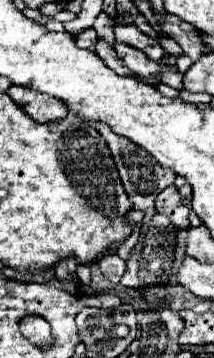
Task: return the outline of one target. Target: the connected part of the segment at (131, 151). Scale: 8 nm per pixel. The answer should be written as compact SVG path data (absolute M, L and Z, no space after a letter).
M88 122L88 126L96 128L96 130L100 132L100 136L106 140L106 144L108 144L108 148L110 148L110 154L112 154L112 158L114 158L114 162L116 162L116 168L118 168L118 172L120 172L122 184L124 184L124 188L126 188L128 198L132 200L132 204L140 204L140 206L142 206L142 210L146 212L146 220L152 218L152 214L156 214L156 210L154 210L154 206L152 206L154 200L156 200L156 196L158 196L166 186L174 184L176 172L170 170L170 168L162 168L162 166L156 162L156 158L152 158L146 150L142 150L140 146L136 146L136 144L130 142L128 138L114 134L108 124L104 124L104 122Z

